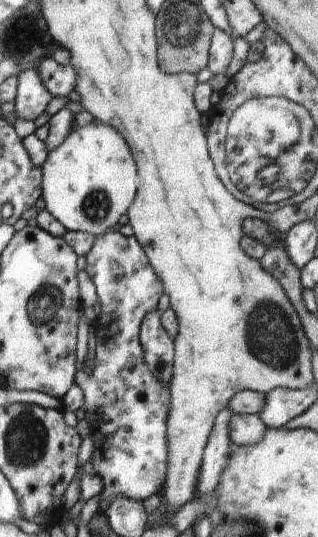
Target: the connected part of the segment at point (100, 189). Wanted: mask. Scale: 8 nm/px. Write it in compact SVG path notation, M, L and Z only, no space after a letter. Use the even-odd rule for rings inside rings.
M91 122L89 125L74 126L65 141L52 149L43 162L42 188L45 209L65 227L66 230L83 232L96 236L115 227L119 217L127 213L131 203L134 203L135 191L138 191L137 170L127 147L126 138L114 127L101 122Z

